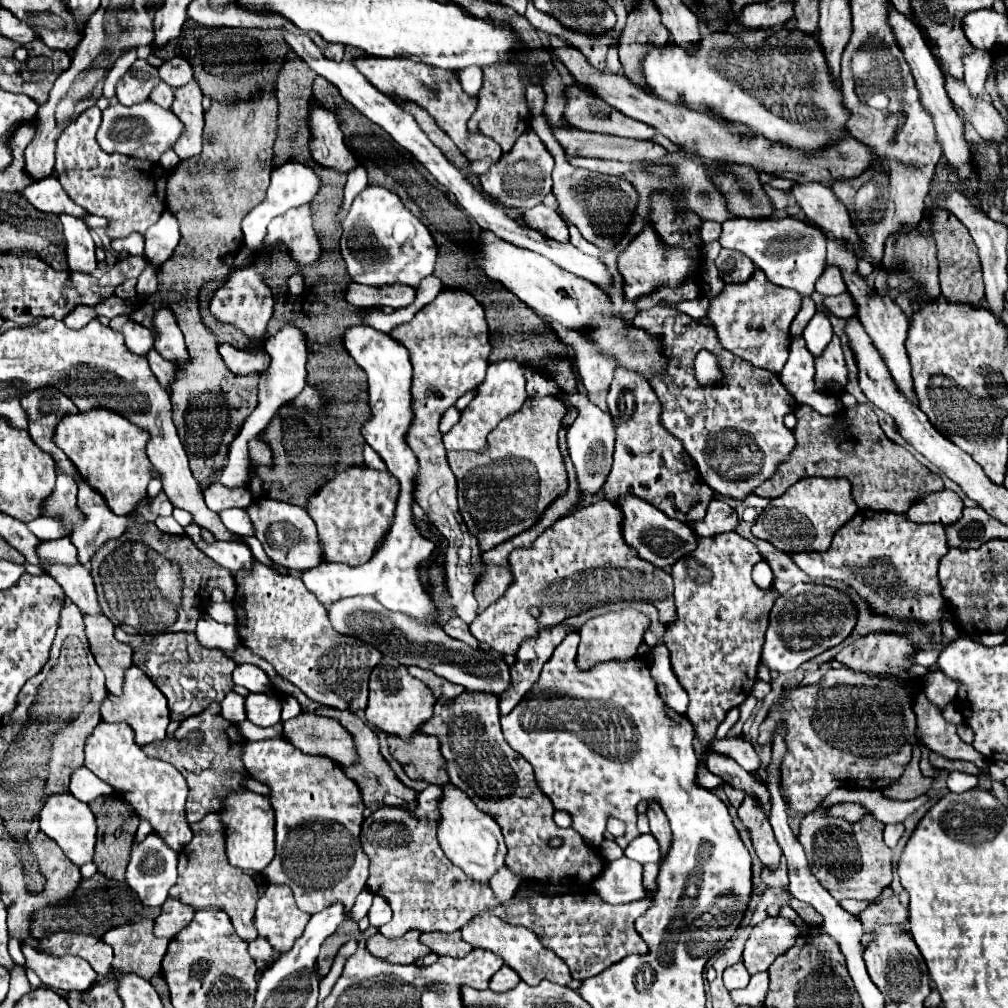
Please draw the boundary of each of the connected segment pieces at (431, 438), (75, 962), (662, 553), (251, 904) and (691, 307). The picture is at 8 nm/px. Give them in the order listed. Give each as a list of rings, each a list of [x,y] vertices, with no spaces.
[[[441,290],[433,302],[413,316],[411,322],[399,324],[389,336],[407,348],[413,366],[411,410],[415,410],[415,420],[407,430],[407,446],[419,460],[419,472],[415,474],[415,502],[423,508],[427,520],[447,536],[449,552],[443,558],[445,588],[455,614],[471,624],[477,618],[473,586],[485,572],[485,564],[481,562],[477,538],[467,530],[457,508],[457,480],[445,458],[447,452],[441,442],[439,420],[449,406],[453,406],[465,392],[475,390],[485,378],[489,366],[487,358],[491,354],[485,312],[467,290]]]
[[[21,946],[27,966],[41,978],[41,982],[49,988],[61,988],[61,990],[75,990],[85,992],[95,982],[93,968],[77,956],[47,956],[35,952],[31,946]]]
[[[627,494],[621,496],[615,506],[623,512],[623,540],[627,540],[627,546],[635,548],[639,556],[643,556],[643,560],[649,560],[657,568],[669,570],[677,560],[697,548],[697,536],[685,522],[667,518],[661,510],[647,504],[645,500]]]
[[[217,812],[207,814],[203,820],[191,824],[191,828],[195,828],[193,840],[183,852],[179,852],[179,878],[169,894],[173,898],[179,898],[187,906],[193,906],[195,910],[209,908],[209,906],[225,910],[235,926],[235,932],[243,936],[243,940],[253,942],[257,938],[255,922],[253,922],[255,904],[259,900],[259,892],[263,894],[267,888],[265,878],[257,872],[243,872],[239,868],[233,868],[227,862],[223,824]]]
[[[701,296],[691,301],[683,301],[677,304],[666,304],[661,302],[659,304],[663,307],[675,308],[679,312],[683,312],[695,320],[704,318],[707,315],[707,309],[709,307],[709,299],[706,296]]]

